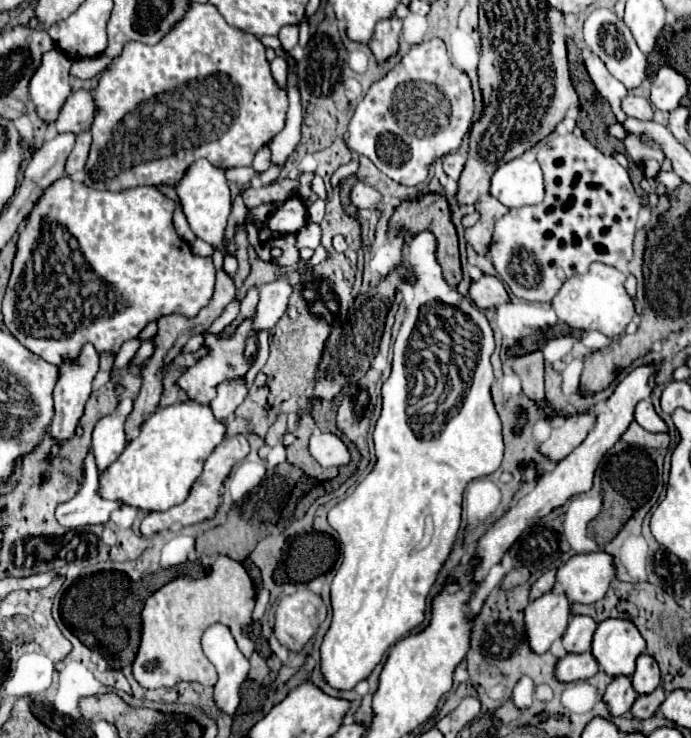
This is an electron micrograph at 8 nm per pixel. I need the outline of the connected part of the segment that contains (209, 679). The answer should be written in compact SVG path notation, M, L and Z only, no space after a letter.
M218 556L218 560L212 566L212 572L204 578L178 576L176 580L158 588L146 600L144 610L142 610L142 620L144 620L142 642L140 642L140 652L136 654L136 660L132 664L132 674L134 674L136 682L146 690L172 688L178 682L198 682L204 686L214 686L216 684L216 668L212 668L212 664L208 664L208 658L204 656L204 652L200 648L200 638L210 624L220 622L230 628L230 632L234 634L234 640L240 642L240 648L248 648L248 642L252 642L252 640L242 632L242 626L252 624L254 604L256 604L256 590L252 586L248 572L244 570L244 566L240 562L236 562L228 556Z

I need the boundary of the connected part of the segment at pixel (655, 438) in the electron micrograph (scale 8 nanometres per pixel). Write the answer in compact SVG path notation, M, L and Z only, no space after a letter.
M632 422L628 426L628 430L622 434L620 440L628 442L628 444L640 444L640 446L646 446L646 448L668 448L670 446L670 436L668 434L646 432L636 422Z

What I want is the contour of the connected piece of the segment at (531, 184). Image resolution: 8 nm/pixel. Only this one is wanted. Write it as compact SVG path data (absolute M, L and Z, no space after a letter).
M532 152L502 164L492 176L490 194L508 208L532 206L544 200L544 178Z

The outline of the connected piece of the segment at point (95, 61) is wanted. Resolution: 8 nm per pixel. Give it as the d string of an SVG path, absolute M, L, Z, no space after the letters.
M106 54L96 56L96 58L88 58L88 60L74 60L70 74L76 78L82 78L82 80L90 80L90 78L98 76L100 72L104 72L110 62L112 62L112 58L108 58Z

